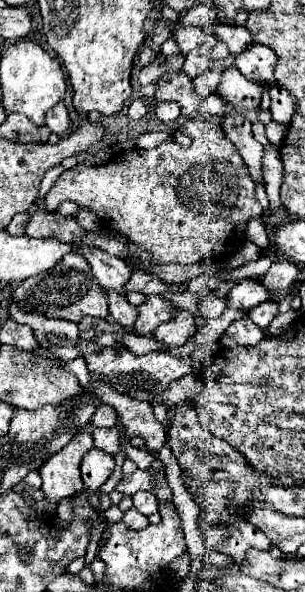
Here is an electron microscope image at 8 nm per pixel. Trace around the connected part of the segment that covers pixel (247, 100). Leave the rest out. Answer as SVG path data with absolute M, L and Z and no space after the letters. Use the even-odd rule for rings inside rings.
M229 66L223 70L219 92L223 104L227 104L233 110L247 112L247 110L259 110L263 86L247 80L235 66Z

